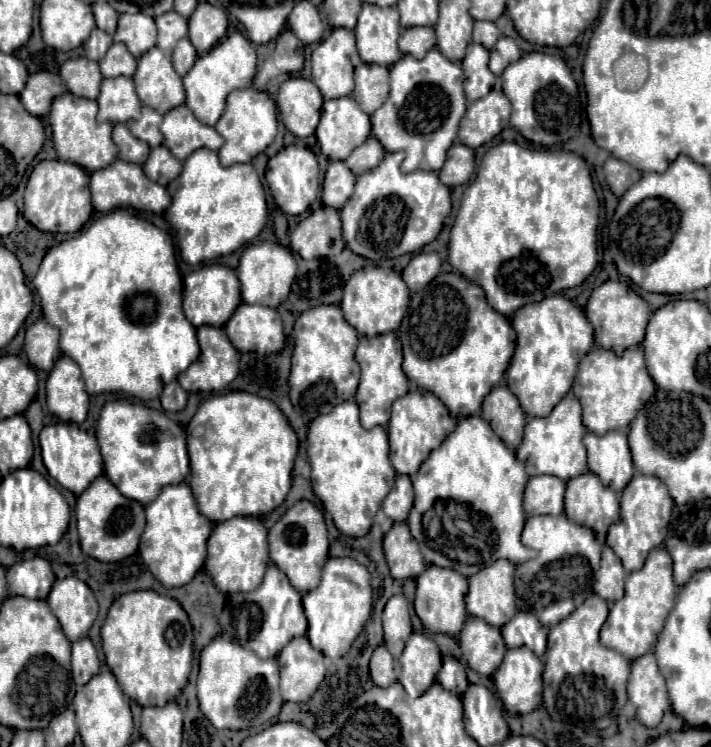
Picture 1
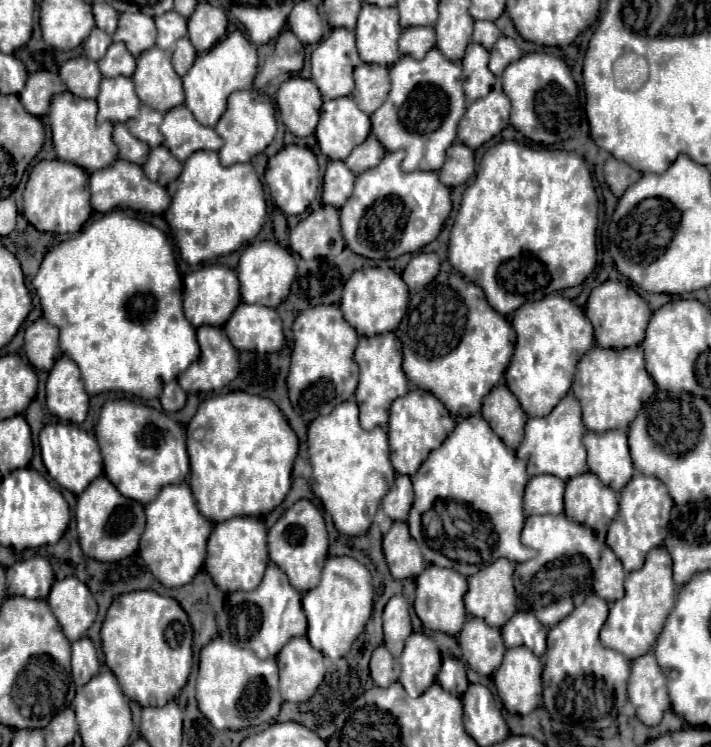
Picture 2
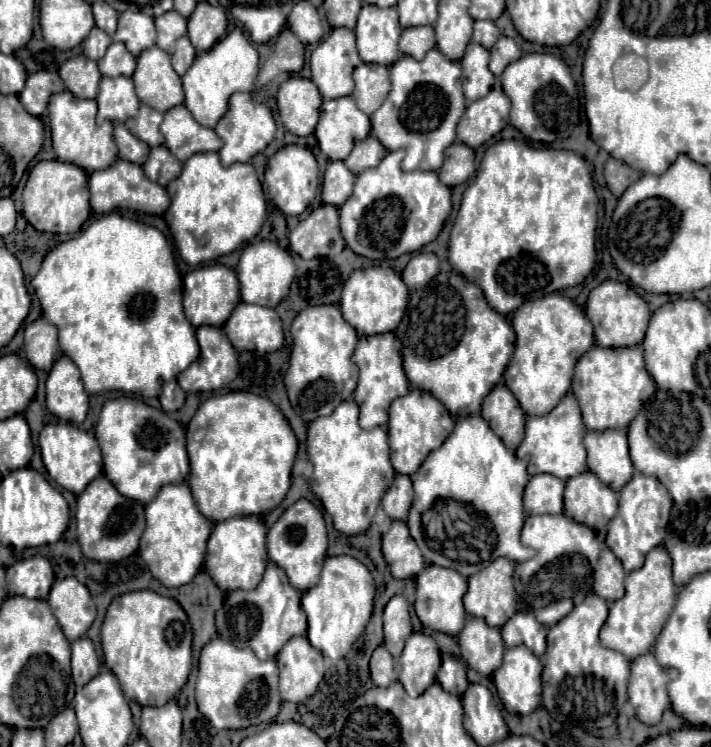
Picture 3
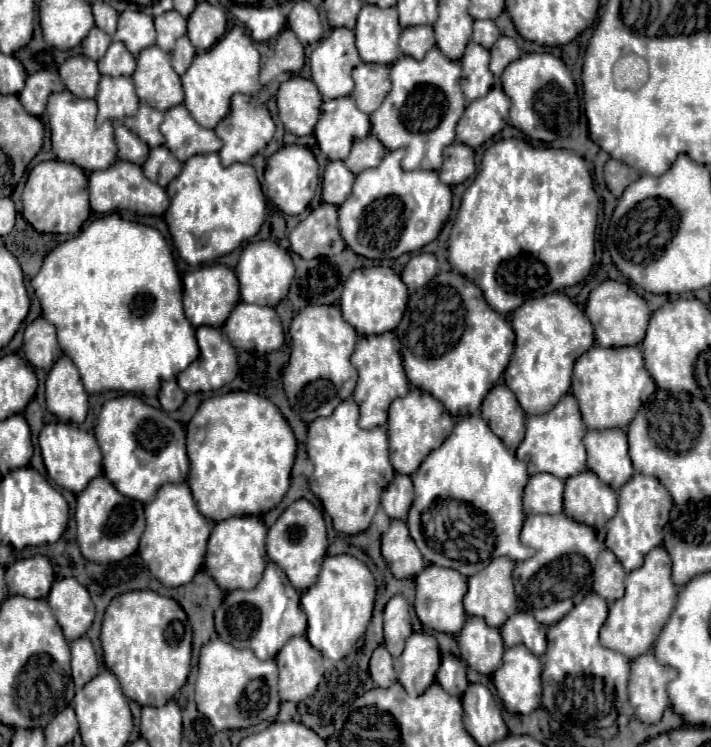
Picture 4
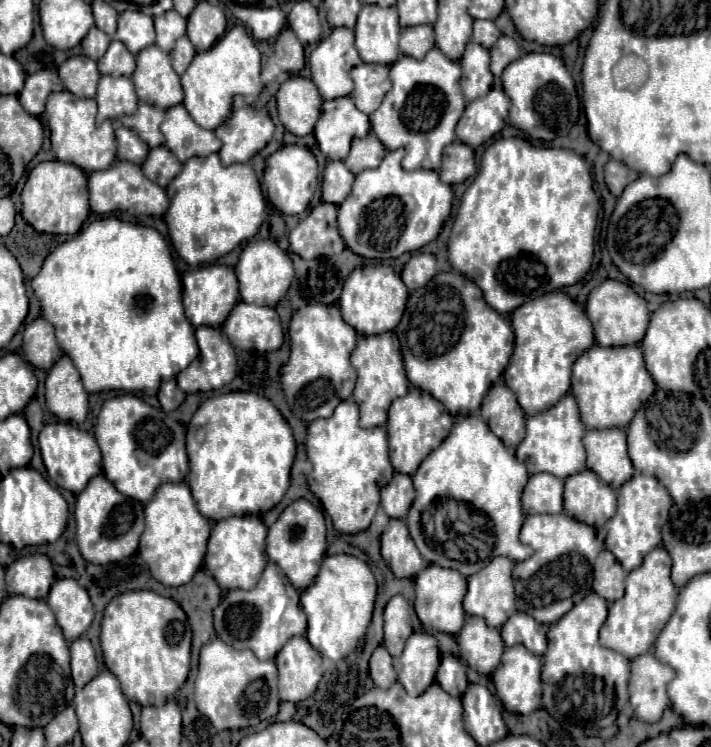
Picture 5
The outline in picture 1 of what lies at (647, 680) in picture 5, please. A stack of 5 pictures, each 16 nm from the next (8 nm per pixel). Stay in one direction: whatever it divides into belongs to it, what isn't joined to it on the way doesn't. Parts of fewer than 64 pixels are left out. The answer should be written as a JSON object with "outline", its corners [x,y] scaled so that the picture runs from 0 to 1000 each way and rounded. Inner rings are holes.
{"outline":[[[917,873],[889,884],[883,934],[895,945],[895,961],[914,975],[925,972],[931,956],[942,948],[937,905],[928,900]]]}

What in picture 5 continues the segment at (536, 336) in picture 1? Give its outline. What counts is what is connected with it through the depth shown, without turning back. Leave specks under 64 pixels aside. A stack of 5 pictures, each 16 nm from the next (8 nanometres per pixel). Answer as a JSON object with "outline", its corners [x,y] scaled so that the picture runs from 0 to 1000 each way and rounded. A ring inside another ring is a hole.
{"outline":[[[788,388],[734,407],[717,426],[726,458],[717,487],[709,495],[709,514],[726,525],[729,541],[748,557],[765,546],[776,546],[776,541],[802,522],[802,501],[810,477],[835,461],[833,431],[821,415]]]}

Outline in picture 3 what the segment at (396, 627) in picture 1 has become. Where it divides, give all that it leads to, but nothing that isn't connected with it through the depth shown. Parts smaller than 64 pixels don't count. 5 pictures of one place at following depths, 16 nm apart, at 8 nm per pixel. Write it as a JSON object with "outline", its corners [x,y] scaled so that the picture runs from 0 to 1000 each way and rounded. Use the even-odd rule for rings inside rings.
{"outline":[[[554,798],[540,814],[540,865],[560,881],[568,870],[571,854],[579,849],[574,806],[568,798]]]}

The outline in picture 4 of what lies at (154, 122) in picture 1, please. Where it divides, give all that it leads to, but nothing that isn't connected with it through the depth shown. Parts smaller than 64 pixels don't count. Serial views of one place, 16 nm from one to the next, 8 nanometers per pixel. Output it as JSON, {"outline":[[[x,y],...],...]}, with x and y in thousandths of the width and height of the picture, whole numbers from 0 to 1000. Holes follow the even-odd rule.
{"outline":[[[197,137],[197,145],[194,145],[191,155],[177,155],[172,161],[172,166],[177,171],[183,171],[186,177],[191,177],[211,198],[219,198],[219,195],[231,193],[231,182],[225,177],[228,161],[231,161],[231,150],[228,147]]]}

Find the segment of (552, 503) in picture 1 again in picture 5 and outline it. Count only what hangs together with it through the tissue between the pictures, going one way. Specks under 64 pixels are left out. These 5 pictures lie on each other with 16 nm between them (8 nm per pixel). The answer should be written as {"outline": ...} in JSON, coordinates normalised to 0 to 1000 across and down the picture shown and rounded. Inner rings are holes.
{"outline":[[[768,632],[748,635],[734,659],[737,688],[790,685],[790,653],[793,653],[793,645],[776,635],[768,635]]]}

